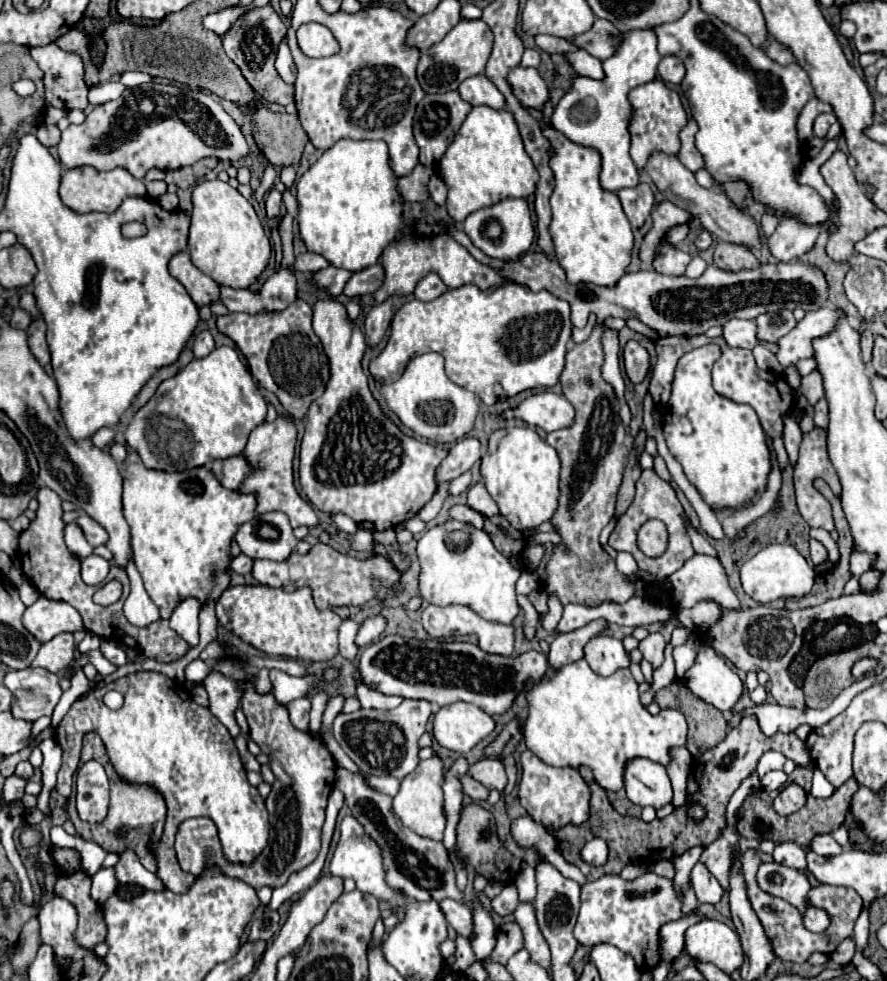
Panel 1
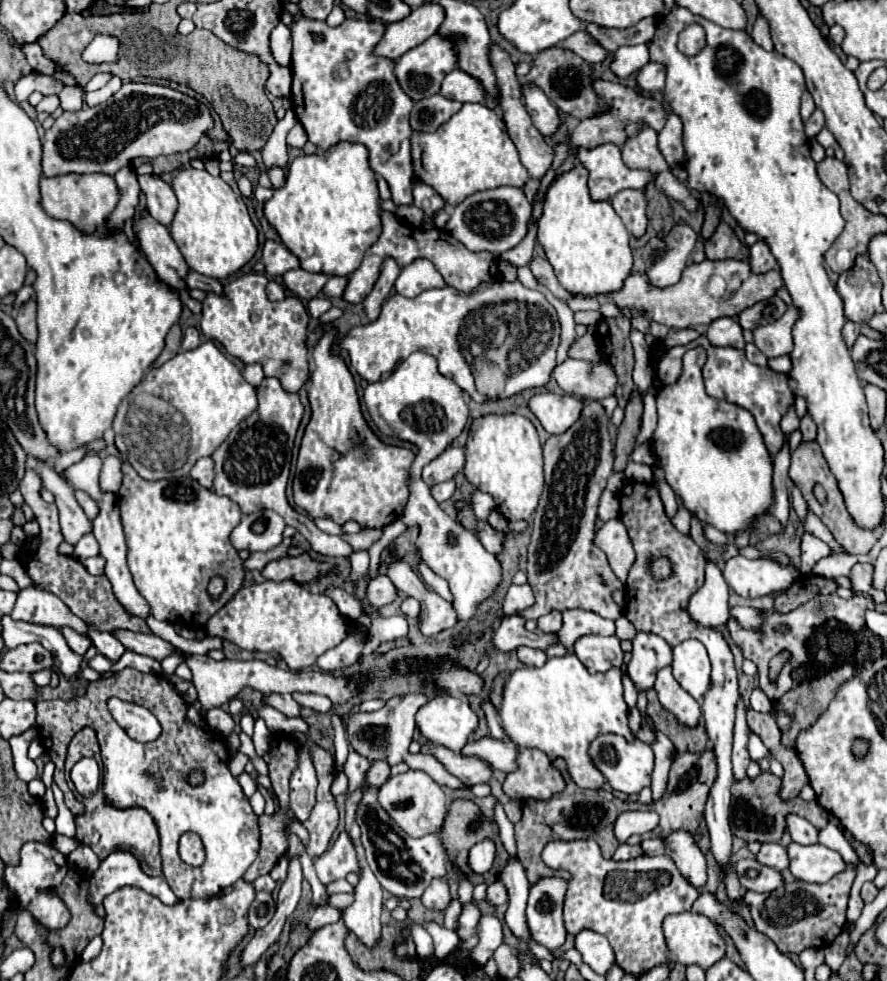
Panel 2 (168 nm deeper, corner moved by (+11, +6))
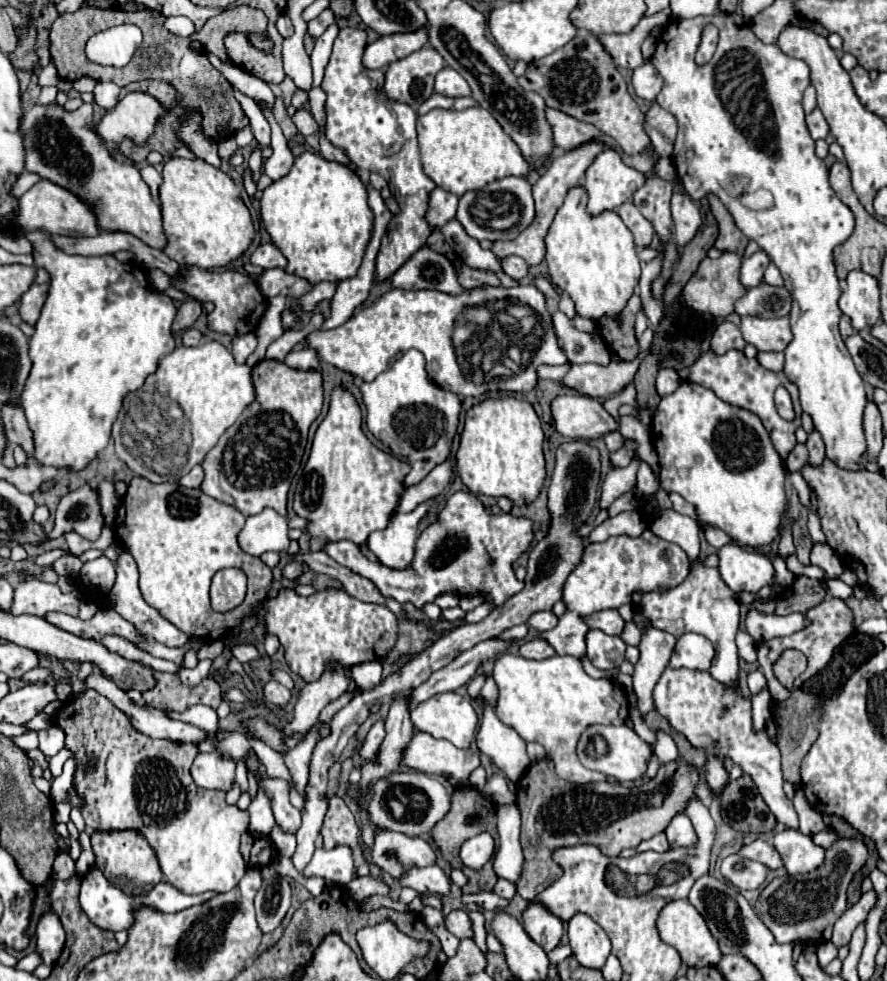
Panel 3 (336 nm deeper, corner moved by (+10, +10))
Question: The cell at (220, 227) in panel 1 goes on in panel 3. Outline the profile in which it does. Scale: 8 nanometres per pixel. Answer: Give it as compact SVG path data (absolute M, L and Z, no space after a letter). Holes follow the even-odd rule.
M170 158L162 170L164 182L160 186L160 200L162 200L162 220L164 232L168 238L166 254L176 260L178 264L198 266L202 270L220 268L236 258L240 258L254 240L254 224L246 204L240 198L240 190L232 182L228 174L222 170L202 162L202 160L184 160L184 158Z

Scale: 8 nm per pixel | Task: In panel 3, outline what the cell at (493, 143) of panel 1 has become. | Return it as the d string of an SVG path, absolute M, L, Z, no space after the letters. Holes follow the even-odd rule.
M480 106L462 112L432 110L417 117L416 130L424 174L434 180L436 186L456 196L462 196L468 190L480 190L488 182L506 176L528 176L530 172L516 142L502 130L494 116Z

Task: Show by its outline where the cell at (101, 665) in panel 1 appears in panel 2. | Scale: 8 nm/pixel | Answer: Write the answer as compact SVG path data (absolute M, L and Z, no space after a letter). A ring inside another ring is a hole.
M41 588L21 590L17 594L17 602L11 612L11 618L53 626L53 628L71 626L73 630L87 634L87 624L81 618L77 618L59 596Z

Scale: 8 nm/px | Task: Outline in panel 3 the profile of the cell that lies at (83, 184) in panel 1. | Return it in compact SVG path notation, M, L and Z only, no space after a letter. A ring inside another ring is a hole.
M40 180L24 196L20 196L18 224L22 226L22 230L42 228L54 236L96 236L98 230L98 218L88 202L82 202L82 198L70 194L70 190L62 190L62 186L46 180Z

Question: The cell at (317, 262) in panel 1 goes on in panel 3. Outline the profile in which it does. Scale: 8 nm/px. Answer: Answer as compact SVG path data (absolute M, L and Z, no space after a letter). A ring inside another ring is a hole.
M270 242L270 244L258 246L256 252L252 254L250 262L256 264L256 266L262 266L264 270L268 270L268 268L284 268L286 266L286 256L278 250L278 246L274 246Z

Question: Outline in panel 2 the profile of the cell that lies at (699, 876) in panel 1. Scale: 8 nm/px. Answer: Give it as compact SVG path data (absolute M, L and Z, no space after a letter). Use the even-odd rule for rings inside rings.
M675 830L665 838L665 854L673 858L681 874L689 878L695 888L705 886L707 872L705 872L705 856L699 850L691 832Z

